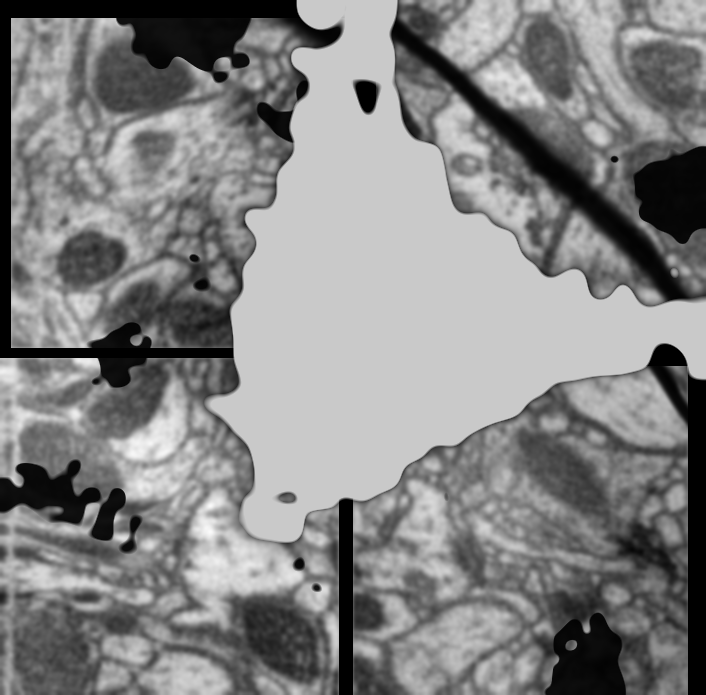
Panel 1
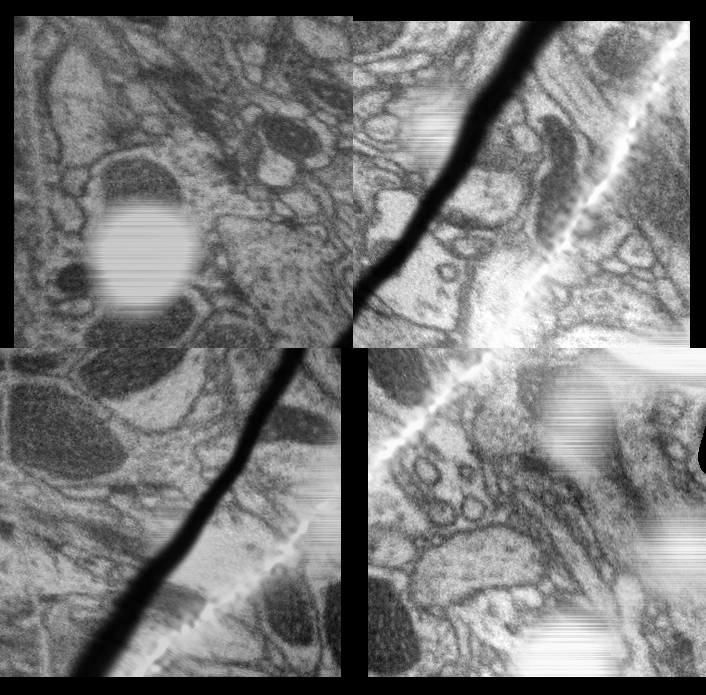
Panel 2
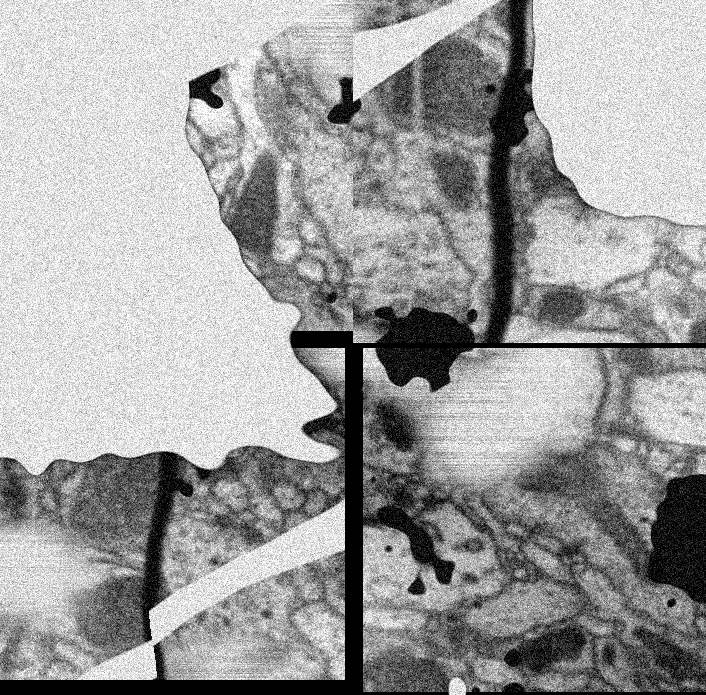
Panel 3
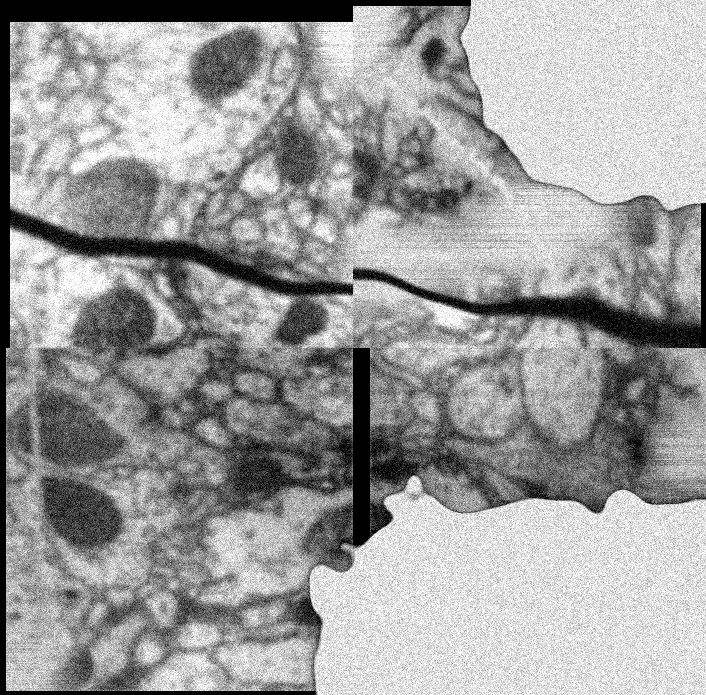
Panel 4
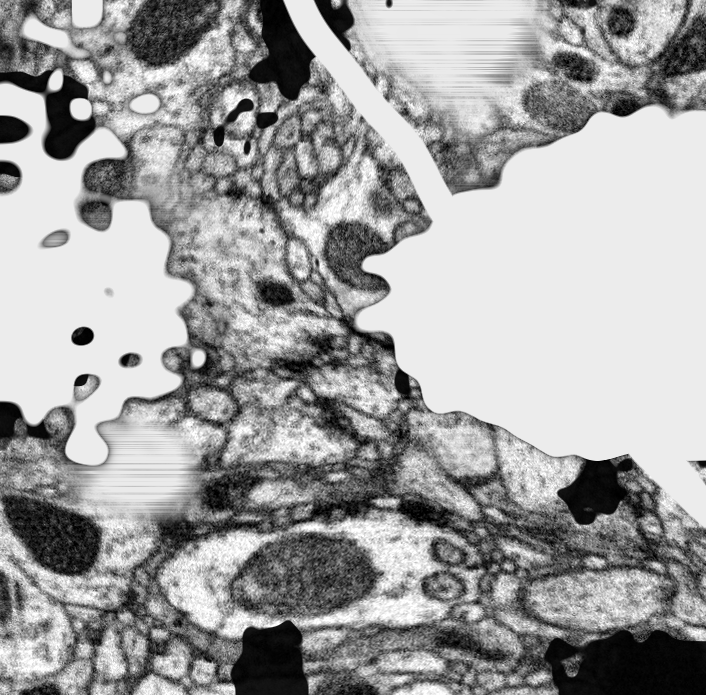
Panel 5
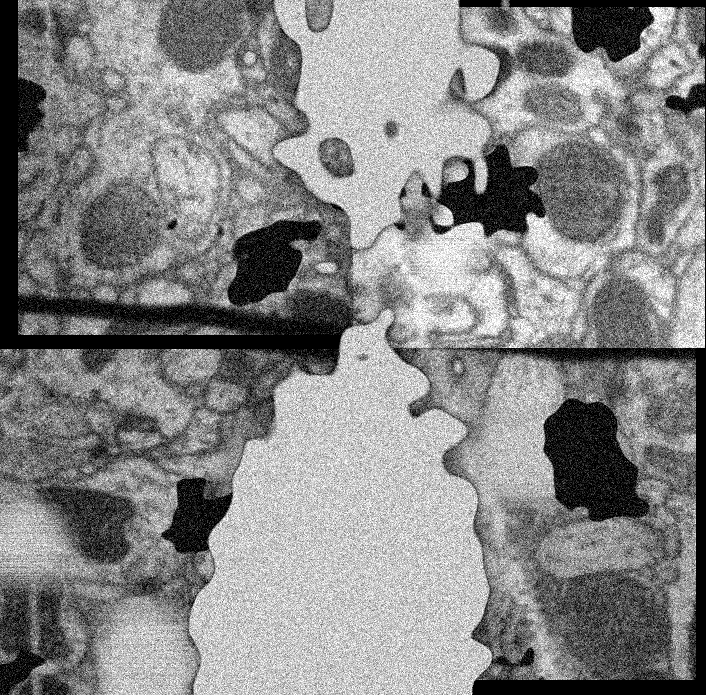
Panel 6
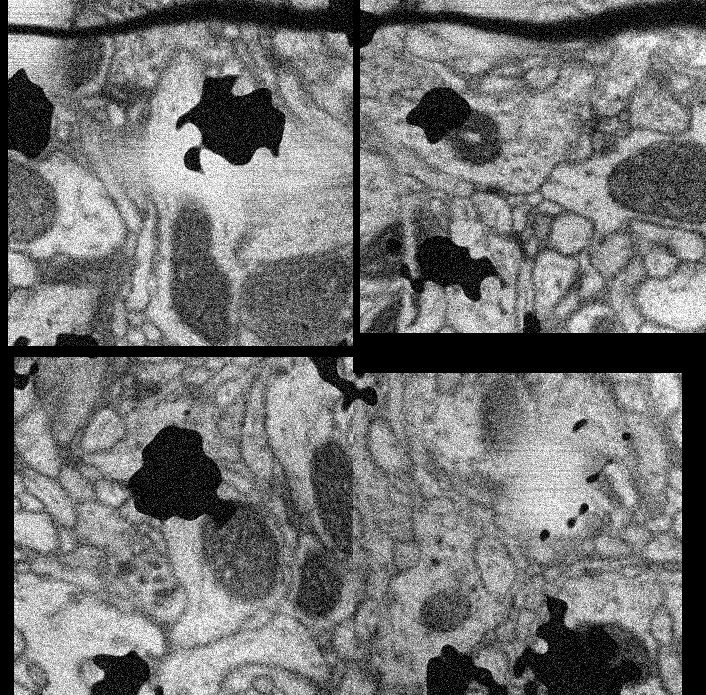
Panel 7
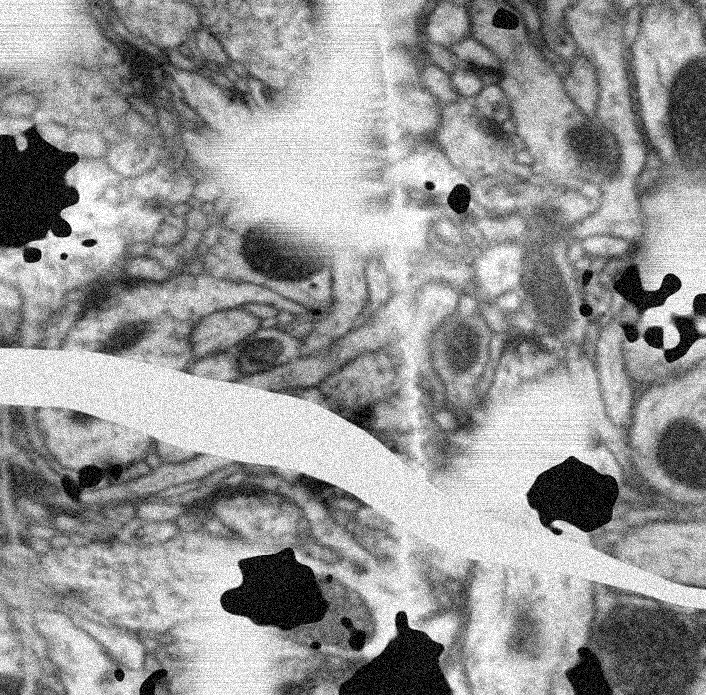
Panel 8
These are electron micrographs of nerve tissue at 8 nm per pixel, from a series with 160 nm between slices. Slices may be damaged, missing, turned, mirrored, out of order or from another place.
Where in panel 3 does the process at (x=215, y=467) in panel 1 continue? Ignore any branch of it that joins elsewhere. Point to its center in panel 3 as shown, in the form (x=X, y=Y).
(x=227, y=612)

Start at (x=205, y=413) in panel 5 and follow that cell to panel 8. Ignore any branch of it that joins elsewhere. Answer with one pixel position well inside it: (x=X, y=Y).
(x=214, y=372)

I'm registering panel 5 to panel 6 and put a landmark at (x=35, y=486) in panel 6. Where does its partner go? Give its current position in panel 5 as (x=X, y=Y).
(x=2, y=499)

